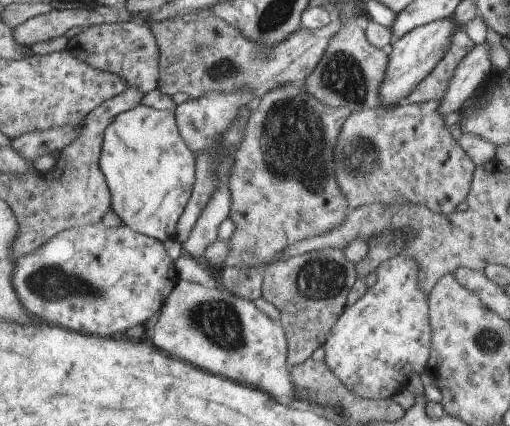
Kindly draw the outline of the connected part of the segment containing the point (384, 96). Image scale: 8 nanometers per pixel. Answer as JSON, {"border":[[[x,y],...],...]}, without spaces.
{"border":[[[439,19],[439,21],[433,21],[429,25],[423,25],[423,27],[409,31],[407,35],[403,35],[401,39],[397,39],[389,45],[389,51],[385,57],[385,69],[387,71],[383,73],[383,81],[381,81],[379,91],[377,91],[379,105],[375,107],[375,111],[377,109],[389,111],[389,109],[401,105],[409,97],[409,93],[413,93],[417,89],[417,85],[445,57],[447,49],[451,47],[451,37],[453,37],[455,29],[457,29],[455,23],[449,23],[447,19]]]}

